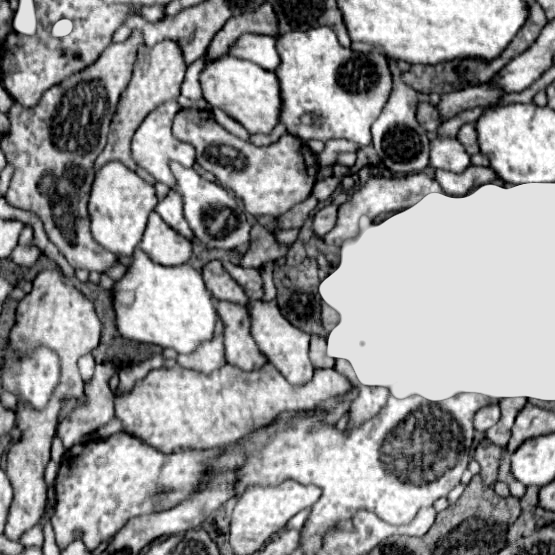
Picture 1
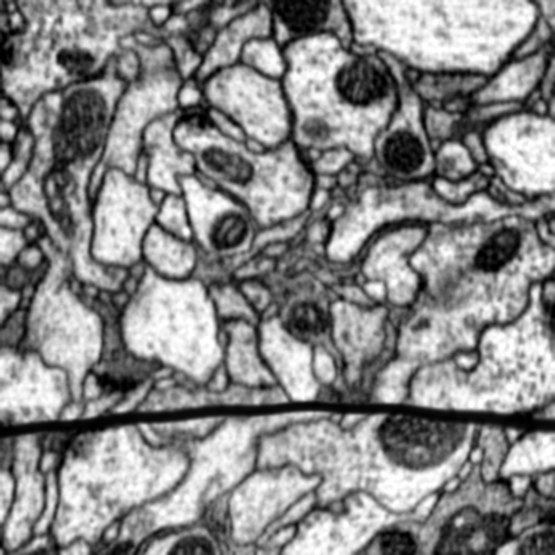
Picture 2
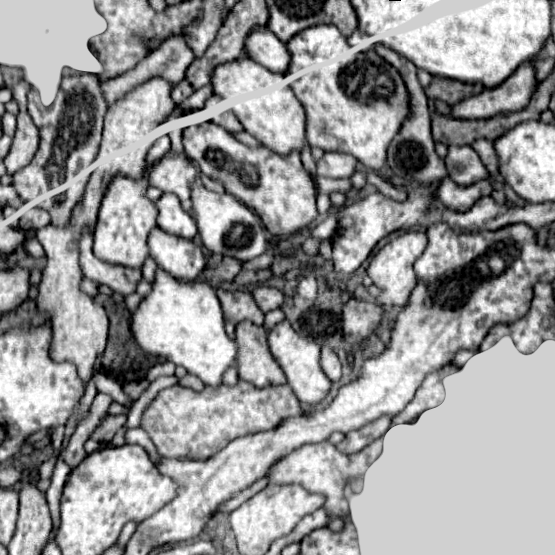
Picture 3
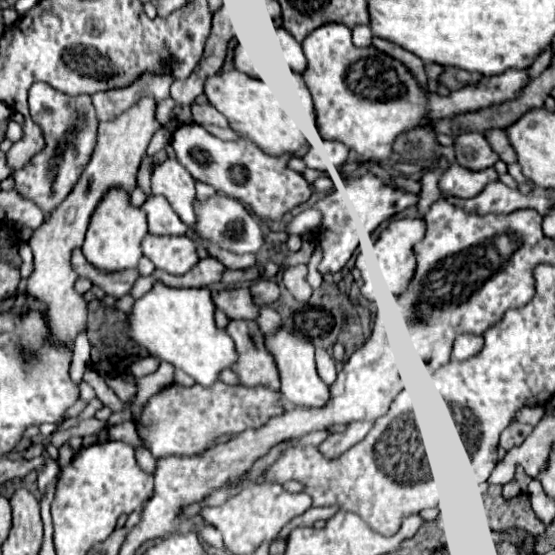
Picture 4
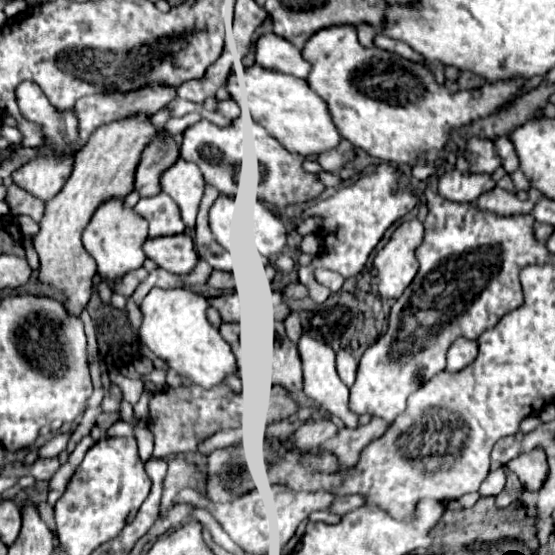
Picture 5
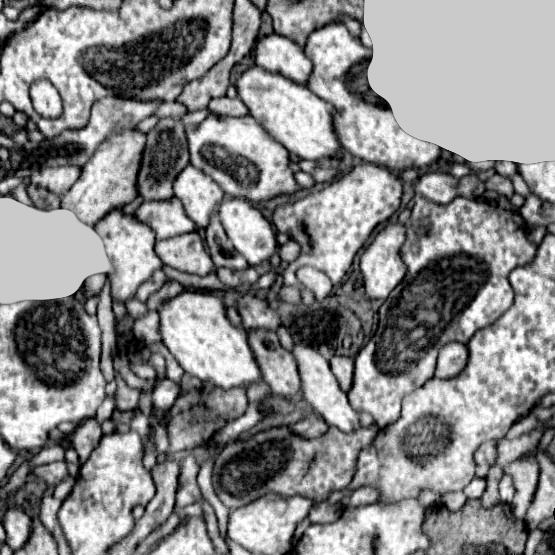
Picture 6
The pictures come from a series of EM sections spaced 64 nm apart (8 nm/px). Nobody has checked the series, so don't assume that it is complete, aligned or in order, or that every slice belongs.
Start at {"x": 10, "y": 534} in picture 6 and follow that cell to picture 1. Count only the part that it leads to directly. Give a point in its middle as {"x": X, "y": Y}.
{"x": 0, "y": 490}

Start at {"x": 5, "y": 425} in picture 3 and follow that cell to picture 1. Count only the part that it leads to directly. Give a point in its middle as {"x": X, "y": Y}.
{"x": 35, "y": 378}

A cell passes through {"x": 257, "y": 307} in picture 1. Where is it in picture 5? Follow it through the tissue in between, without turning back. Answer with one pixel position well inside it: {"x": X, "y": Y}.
{"x": 320, "y": 379}

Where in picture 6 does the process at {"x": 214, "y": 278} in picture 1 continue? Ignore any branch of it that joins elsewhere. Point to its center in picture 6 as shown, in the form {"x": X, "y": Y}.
{"x": 256, "y": 314}

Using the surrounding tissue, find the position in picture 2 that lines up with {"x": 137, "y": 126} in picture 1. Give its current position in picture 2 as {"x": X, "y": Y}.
{"x": 137, "y": 131}

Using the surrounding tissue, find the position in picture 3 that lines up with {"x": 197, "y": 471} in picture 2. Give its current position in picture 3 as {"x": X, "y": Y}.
{"x": 201, "y": 489}

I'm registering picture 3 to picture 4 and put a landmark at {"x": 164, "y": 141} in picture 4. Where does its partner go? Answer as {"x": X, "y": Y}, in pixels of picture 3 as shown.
{"x": 177, "y": 140}

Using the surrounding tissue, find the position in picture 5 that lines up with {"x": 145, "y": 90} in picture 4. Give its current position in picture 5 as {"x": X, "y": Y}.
{"x": 151, "y": 86}

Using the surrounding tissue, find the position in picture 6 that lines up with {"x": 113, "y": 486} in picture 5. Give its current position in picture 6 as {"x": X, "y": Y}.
{"x": 115, "y": 486}

